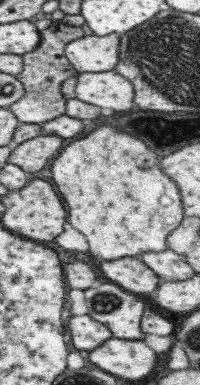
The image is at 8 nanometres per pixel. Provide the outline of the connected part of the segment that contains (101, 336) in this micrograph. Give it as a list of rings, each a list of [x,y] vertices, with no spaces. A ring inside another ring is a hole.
[[[85,314],[70,316],[65,322],[65,329],[69,330],[71,346],[83,354],[88,354],[112,337],[104,324]]]

